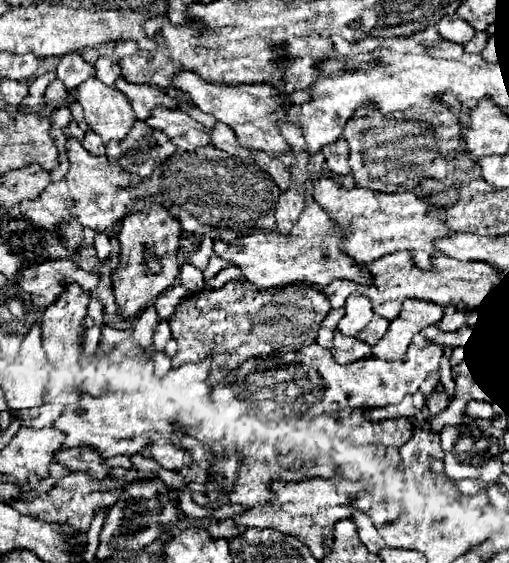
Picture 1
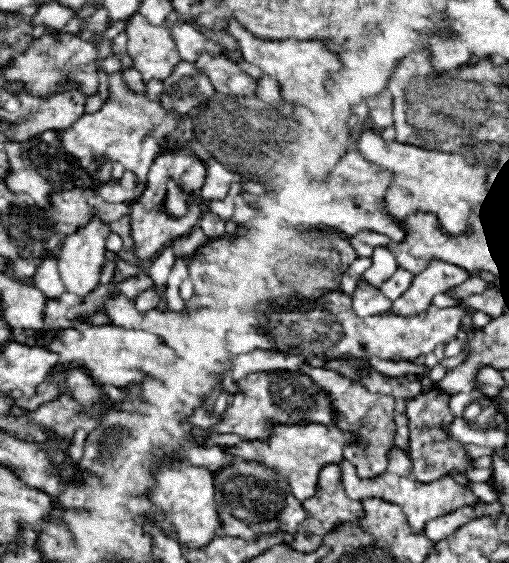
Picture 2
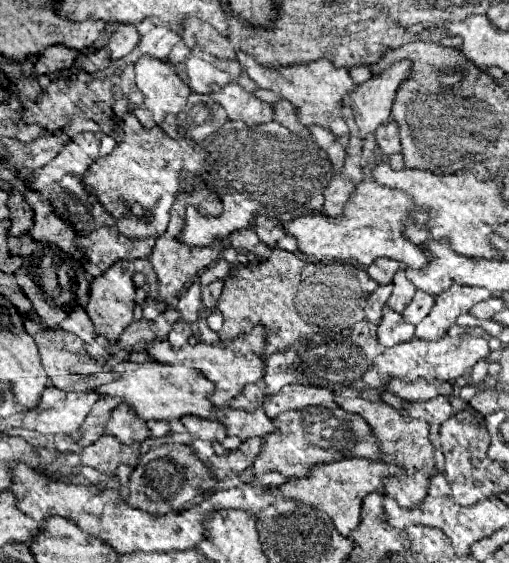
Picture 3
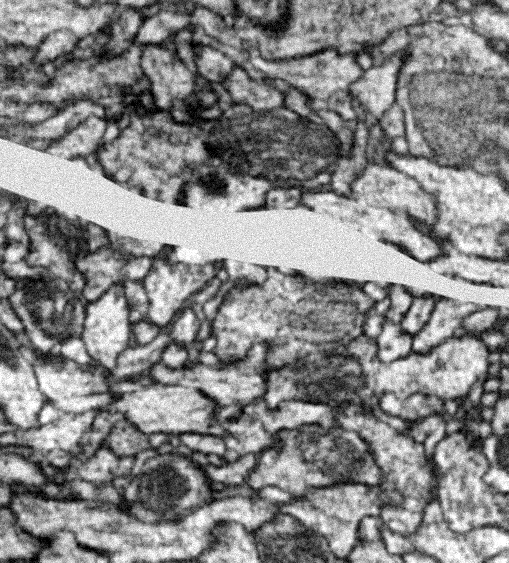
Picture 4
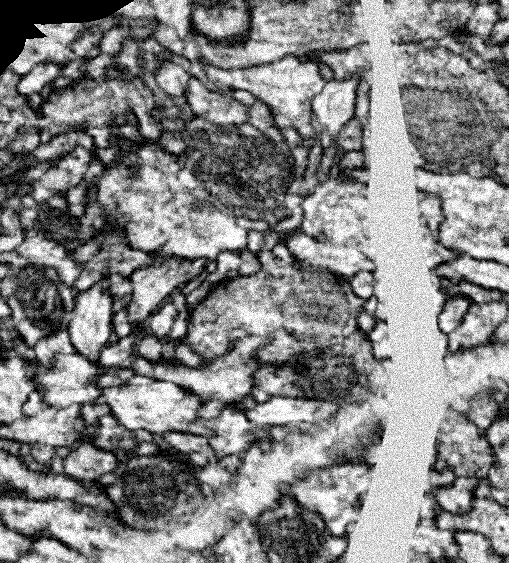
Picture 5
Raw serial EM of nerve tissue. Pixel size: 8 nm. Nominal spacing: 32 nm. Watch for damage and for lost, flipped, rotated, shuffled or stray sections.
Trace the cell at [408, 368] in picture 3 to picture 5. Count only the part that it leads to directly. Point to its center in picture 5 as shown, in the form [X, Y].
[347, 372]

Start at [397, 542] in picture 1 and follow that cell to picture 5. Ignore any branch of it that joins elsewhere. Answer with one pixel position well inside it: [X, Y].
[507, 529]

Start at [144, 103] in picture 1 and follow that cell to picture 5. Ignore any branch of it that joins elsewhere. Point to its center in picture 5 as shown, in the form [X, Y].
[173, 79]

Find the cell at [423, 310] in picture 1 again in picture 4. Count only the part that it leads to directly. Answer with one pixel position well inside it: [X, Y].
[451, 311]

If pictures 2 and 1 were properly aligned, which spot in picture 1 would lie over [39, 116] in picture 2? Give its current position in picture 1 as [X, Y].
[6, 193]

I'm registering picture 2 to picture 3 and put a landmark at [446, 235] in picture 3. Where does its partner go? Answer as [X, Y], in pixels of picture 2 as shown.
[431, 213]

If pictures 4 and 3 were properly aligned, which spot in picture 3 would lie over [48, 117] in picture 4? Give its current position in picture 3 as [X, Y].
[43, 135]

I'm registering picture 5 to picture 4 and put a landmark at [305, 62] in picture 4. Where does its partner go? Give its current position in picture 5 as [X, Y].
[261, 70]

